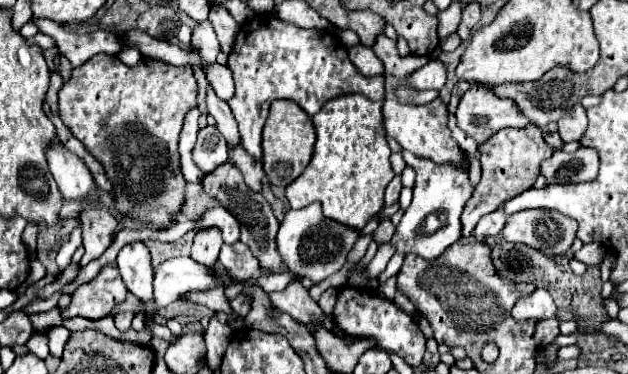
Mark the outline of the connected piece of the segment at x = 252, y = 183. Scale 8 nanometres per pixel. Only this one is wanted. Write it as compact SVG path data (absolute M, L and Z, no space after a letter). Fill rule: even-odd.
M238 145L234 151L230 151L230 161L242 171L244 183L246 183L254 193L262 193L262 179L264 179L262 161L252 159L240 145Z

